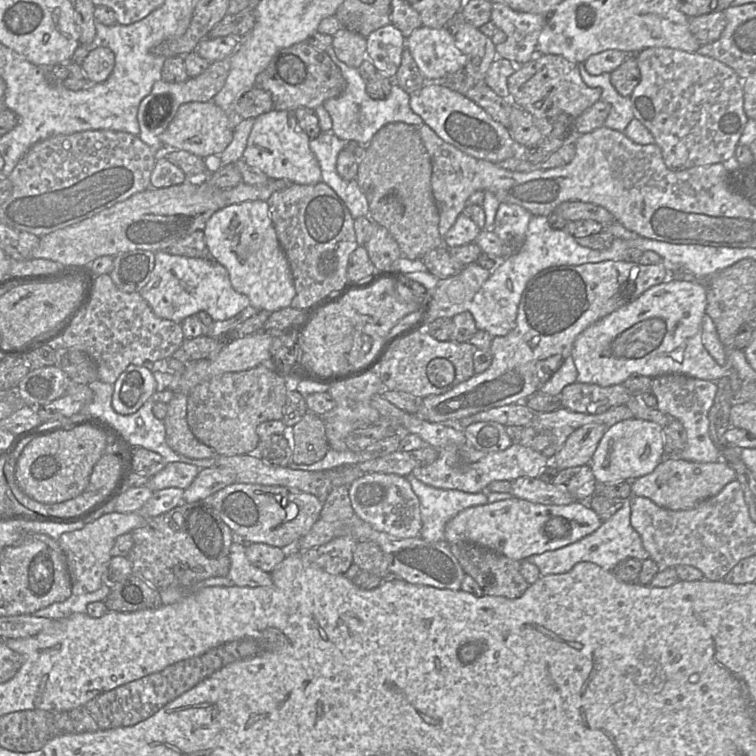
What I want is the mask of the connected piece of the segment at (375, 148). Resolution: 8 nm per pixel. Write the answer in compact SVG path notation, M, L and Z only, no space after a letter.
M403 122L384 125L373 136L358 166L356 180L369 204L368 217L389 231L398 243L402 257L410 260L422 259L426 253L443 245L443 238L438 230L439 213L431 188L431 161L420 136L419 127Z

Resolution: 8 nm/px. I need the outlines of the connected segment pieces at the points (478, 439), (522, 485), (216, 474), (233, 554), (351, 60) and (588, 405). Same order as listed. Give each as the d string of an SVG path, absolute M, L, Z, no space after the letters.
M476 422L463 429L467 442L483 452L499 452L507 449L513 441L504 425L492 422Z
M520 477L512 481L511 494L513 497L538 504L568 505L575 502L569 492L538 477Z
M227 467L202 468L192 484L184 490L185 503L204 500L219 490L236 483L236 473Z
M236 543L230 547L230 570L227 577L241 587L266 587L272 583L271 574L253 565L247 558L246 548Z
M344 28L333 35L331 46L338 59L351 68L358 69L366 58L366 38Z
M579 382L565 386L559 396L563 408L586 414L600 414L614 406L626 406L632 397L623 384L602 387Z

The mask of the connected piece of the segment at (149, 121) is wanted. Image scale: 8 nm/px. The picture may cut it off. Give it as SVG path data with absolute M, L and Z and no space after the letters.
M229 56L210 63L202 74L193 78L189 77L185 82L173 83L160 79L154 83L150 94L144 97L139 104L137 121L140 128L138 137L152 149L156 157L159 157L166 150L160 140L160 135L173 120L178 108L189 102L213 101L214 96L224 87L230 64L231 58Z

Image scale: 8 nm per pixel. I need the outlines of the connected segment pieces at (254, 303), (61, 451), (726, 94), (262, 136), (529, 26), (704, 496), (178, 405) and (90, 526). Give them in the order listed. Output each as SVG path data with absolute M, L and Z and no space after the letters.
M267 201L227 205L211 216L203 232L207 252L226 268L232 287L246 295L252 307L274 312L291 306L296 294L293 275L277 238Z
M80 426L31 439L16 461L16 482L38 502L53 504L70 500L86 489L93 467L112 448L109 434L96 426Z
M650 47L633 55L641 75L639 84L629 97L633 115L653 135L667 167L684 170L716 163L734 163L736 148L748 121L743 107L743 85L737 73L711 57L673 48Z
M271 110L255 118L242 160L247 165L258 168L270 179L286 180L290 184L315 185L322 182L319 162L309 147L310 138L300 128L293 112L286 110Z
M492 3L491 22L507 35L506 40L495 46L499 58L522 65L537 55L536 46L548 16L520 12Z
M664 458L651 473L631 482L631 493L633 496L649 498L662 508L686 510L716 496L734 480L735 470L725 461L699 463Z
M175 393L167 403L164 421L166 442L175 452L192 459L215 458L214 449L198 440L187 423L188 394Z
M112 512L84 525L83 528L65 532L59 537L58 544L65 557L72 584L72 595L79 596L97 591L102 586L105 565L112 558L111 549L117 537L131 533L147 524L147 517L138 512Z

